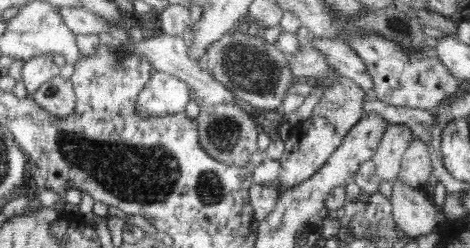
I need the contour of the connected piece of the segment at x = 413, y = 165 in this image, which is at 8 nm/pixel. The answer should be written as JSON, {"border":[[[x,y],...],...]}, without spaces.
{"border":[[[413,138],[410,147],[402,157],[402,165],[398,171],[398,180],[406,186],[423,189],[428,184],[428,176],[432,173],[428,146],[424,141]]]}

